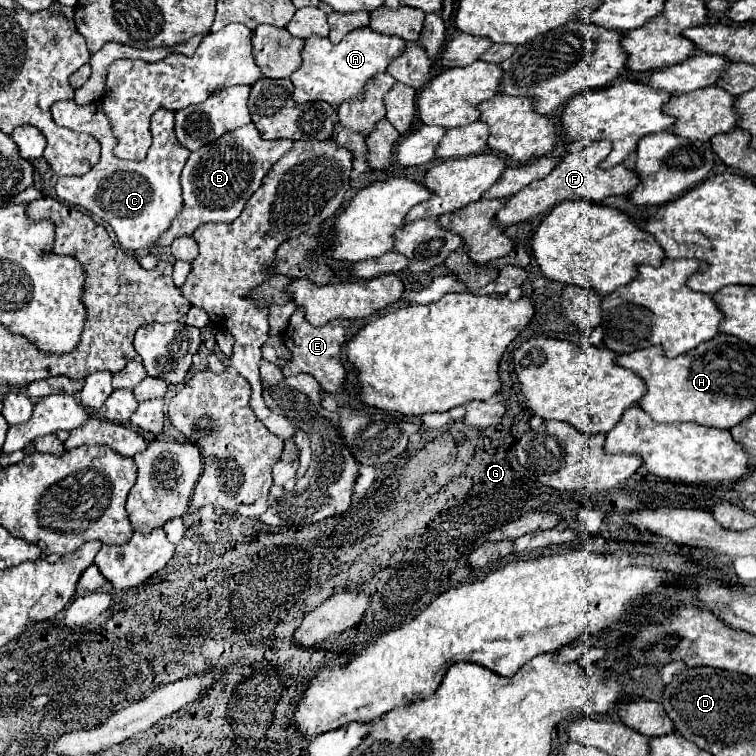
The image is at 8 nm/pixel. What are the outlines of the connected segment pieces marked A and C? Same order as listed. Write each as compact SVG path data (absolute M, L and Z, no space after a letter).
M358 28L348 32L342 42L332 44L328 38L310 36L302 50L302 66L290 76L294 82L294 100L314 102L324 100L332 106L340 106L346 100L360 98L364 94L366 82L378 72L386 72L390 60L396 60L406 50L406 40L400 36L386 36L374 32L372 28Z
M62 100L52 104L52 116L58 126L88 132L92 134L100 146L102 156L100 162L86 172L84 176L62 176L58 178L56 192L60 200L86 208L92 216L104 220L116 232L116 238L124 250L142 250L154 248L156 240L160 240L162 232L170 228L178 210L182 210L182 186L180 174L190 156L188 148L182 148L174 134L174 114L166 108L160 108L152 116L152 146L144 160L126 162L114 156L116 136L110 128L110 118L102 112L102 102L94 100L90 104L76 104L74 100Z

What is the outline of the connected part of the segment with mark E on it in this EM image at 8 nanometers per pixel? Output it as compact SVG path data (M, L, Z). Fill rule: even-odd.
M296 308L284 332L284 344L290 350L290 360L286 360L282 374L296 376L300 372L306 372L312 374L326 392L334 394L344 390L346 368L340 360L340 348L346 342L346 336L348 336L348 328L344 328L340 320L330 320L324 326L310 326L310 322L306 320L306 312L300 312L300 308Z

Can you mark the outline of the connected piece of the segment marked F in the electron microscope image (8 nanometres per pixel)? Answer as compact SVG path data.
M600 140L600 142L588 144L586 148L582 148L578 152L566 154L560 160L560 164L552 170L552 174L548 174L542 180L536 180L536 182L528 184L518 194L514 194L514 196L508 198L506 206L496 214L498 224L510 226L510 224L526 222L526 220L530 220L534 216L540 216L542 212L548 212L550 208L554 208L556 204L560 204L564 200L602 202L608 196L630 194L638 186L638 174L634 172L634 168L630 164L618 164L618 166L608 168L608 170L600 168L602 160L610 154L610 148L612 148L610 140Z

